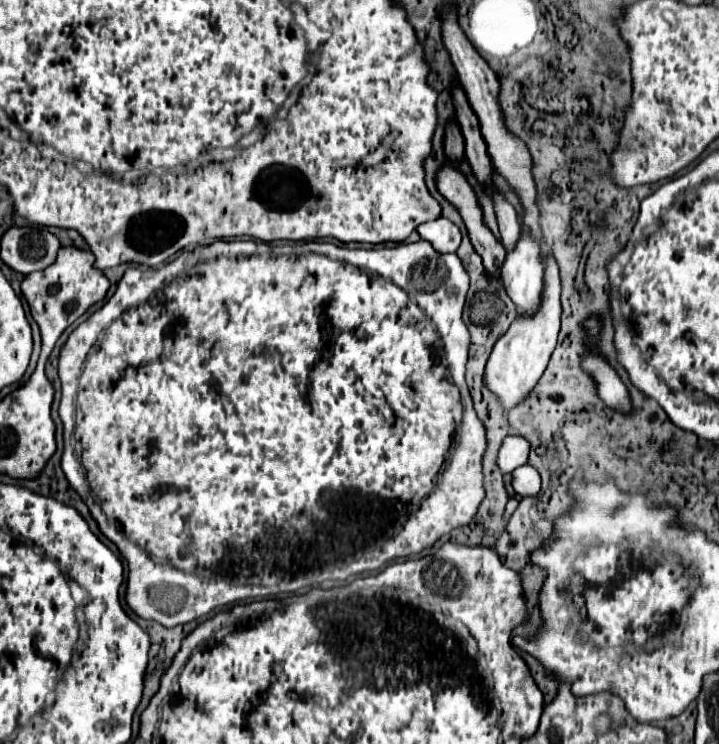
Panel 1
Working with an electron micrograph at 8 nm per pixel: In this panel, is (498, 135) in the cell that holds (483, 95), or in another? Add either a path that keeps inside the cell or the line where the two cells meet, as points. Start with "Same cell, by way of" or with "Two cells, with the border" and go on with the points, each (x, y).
Same cell, by way of (494, 114)

